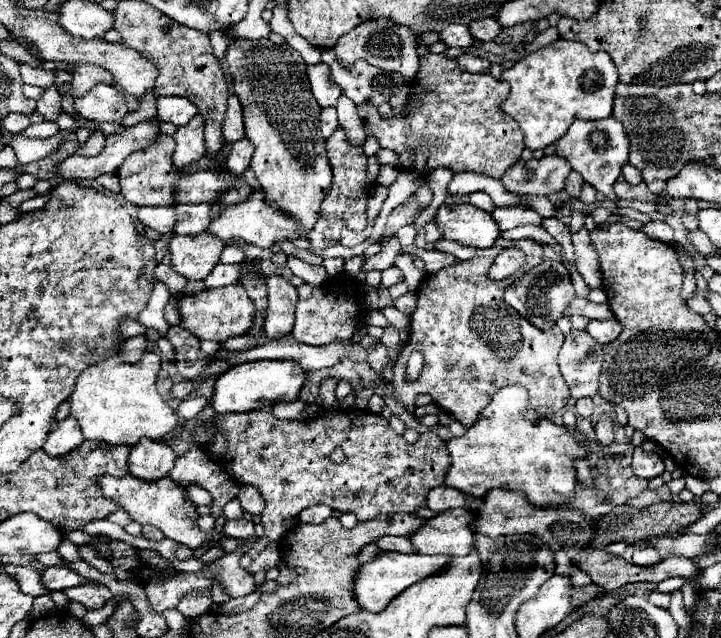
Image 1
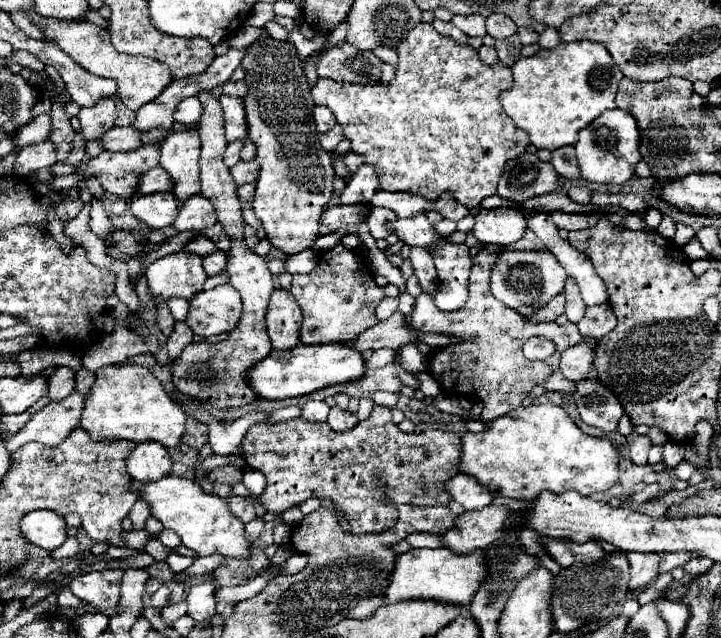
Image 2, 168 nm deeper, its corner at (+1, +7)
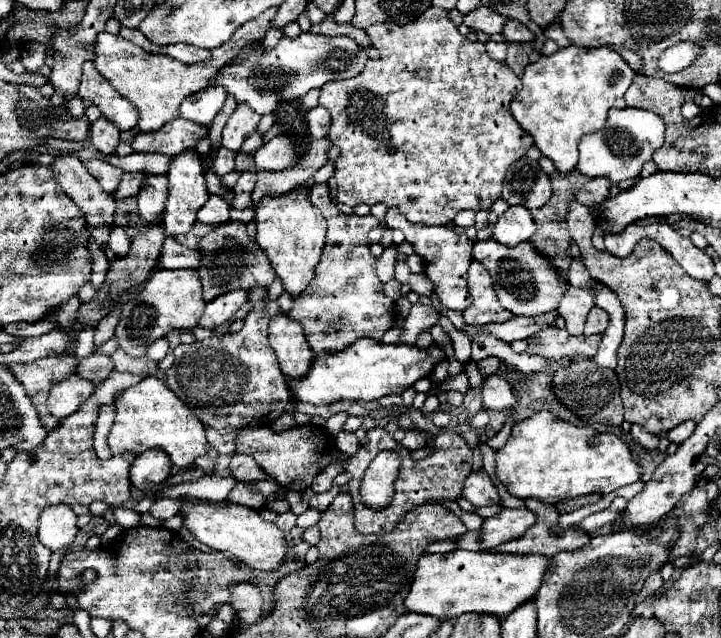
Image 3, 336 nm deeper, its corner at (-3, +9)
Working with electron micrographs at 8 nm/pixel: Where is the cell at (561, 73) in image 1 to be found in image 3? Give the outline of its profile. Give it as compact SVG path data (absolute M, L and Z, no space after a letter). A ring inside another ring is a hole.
M568 45L554 55L542 55L536 63L526 65L522 75L524 87L510 103L510 111L526 133L532 135L542 155L552 159L558 171L570 173L578 163L580 137L602 129L610 107L626 107L624 93L634 75L620 53L608 47L586 49Z

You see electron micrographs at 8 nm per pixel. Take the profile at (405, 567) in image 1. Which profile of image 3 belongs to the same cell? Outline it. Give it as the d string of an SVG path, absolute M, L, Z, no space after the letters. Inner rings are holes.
M456 549L454 553L428 553L418 559L404 607L414 613L436 615L440 619L452 619L468 611L504 617L520 603L534 599L548 565L550 559L542 555L504 555L494 551L462 549Z

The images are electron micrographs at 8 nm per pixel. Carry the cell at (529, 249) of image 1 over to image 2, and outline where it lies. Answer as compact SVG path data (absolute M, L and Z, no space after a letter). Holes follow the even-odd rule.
M486 245L472 261L472 273L470 273L470 299L464 309L446 313L440 311L436 305L432 305L432 293L422 293L416 297L416 307L410 315L410 323L418 323L420 331L426 333L450 333L460 337L462 341L456 345L450 345L446 349L436 349L428 357L428 367L432 377L442 385L444 393L454 393L456 397L470 397L474 401L484 403L482 419L490 421L496 417L502 417L514 407L518 407L526 393L530 393L532 387L544 385L546 377L558 369L558 355L562 349L568 349L570 345L582 343L582 335L578 333L578 327L574 323L558 325L558 323L528 323L520 313L514 309L508 309L492 297L490 293L490 267L498 259L500 247ZM542 335L554 341L556 353L544 361L528 361L522 355L522 345L526 339Z

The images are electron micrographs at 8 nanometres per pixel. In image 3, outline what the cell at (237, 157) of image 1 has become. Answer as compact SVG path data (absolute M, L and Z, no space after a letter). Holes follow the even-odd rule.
M220 147L218 155L216 155L216 159L214 159L212 171L214 171L216 175L226 175L226 173L230 173L230 171L234 169L234 159L236 159L236 153L234 153L234 151L228 151L228 149Z

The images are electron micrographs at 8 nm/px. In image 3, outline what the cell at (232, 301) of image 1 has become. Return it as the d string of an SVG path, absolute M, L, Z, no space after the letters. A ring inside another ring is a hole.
M242 289L228 291L212 299L210 303L206 303L206 309L198 319L198 325L204 329L214 329L222 323L228 323L246 301L248 301L248 291L242 291Z

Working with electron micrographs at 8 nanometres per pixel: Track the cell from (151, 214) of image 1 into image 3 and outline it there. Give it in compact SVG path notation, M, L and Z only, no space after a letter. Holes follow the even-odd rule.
M148 173L146 187L138 193L138 215L146 223L158 223L164 213L168 197L168 187L166 187L166 175L152 175Z

